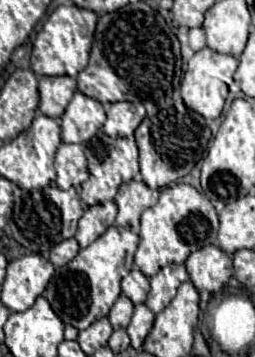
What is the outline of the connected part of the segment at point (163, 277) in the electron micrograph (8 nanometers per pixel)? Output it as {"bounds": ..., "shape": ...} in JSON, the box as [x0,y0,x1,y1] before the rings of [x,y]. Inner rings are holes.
{"bounds":[146,265,188,313],"shape":[[[170,265],[170,267],[164,267],[160,273],[156,273],[154,277],[150,277],[150,293],[148,293],[148,299],[146,299],[146,305],[154,311],[154,313],[160,313],[168,303],[170,299],[176,295],[176,287],[184,281],[188,281],[188,273],[182,265]]]}

